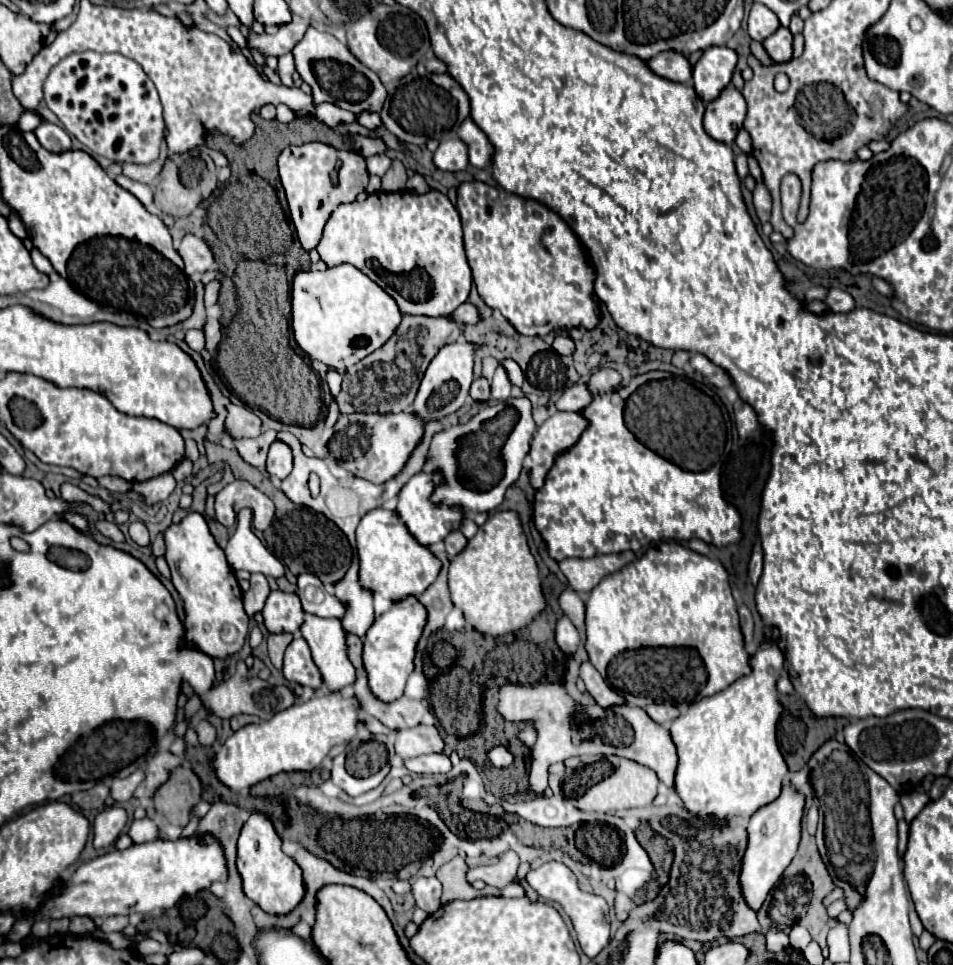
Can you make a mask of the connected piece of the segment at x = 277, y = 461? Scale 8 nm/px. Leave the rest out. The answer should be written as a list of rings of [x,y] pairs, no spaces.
[[[275,441],[269,449],[269,457],[267,457],[267,473],[277,477],[277,479],[285,479],[291,473],[291,465],[293,465],[293,455],[291,449],[281,443]]]

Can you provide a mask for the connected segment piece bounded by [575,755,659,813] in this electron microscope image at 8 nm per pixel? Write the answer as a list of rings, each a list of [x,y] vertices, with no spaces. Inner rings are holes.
[[[617,755],[607,757],[607,761],[615,767],[613,773],[607,779],[603,779],[601,783],[593,785],[583,797],[575,799],[575,807],[579,807],[579,809],[583,809],[586,812],[607,813],[607,811],[615,811],[615,809],[647,807],[655,799],[659,779],[657,779],[653,769],[649,769],[645,765],[639,765],[635,761],[629,761],[629,759],[617,757]]]

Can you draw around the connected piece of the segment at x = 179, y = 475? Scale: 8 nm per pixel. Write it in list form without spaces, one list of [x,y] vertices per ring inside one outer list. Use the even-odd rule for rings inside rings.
[[[184,459],[178,463],[173,469],[173,475],[177,482],[183,481],[186,478],[190,477],[193,472],[193,462],[188,459]]]

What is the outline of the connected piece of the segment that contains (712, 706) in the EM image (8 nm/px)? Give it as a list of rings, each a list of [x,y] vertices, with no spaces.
[[[773,629],[757,655],[751,657],[753,673],[739,677],[733,685],[719,693],[689,705],[687,713],[679,715],[669,729],[679,757],[675,771],[675,793],[691,817],[699,817],[711,825],[729,821],[731,817],[751,817],[757,809],[769,805],[781,793],[781,781],[787,773],[787,765],[777,745],[777,719],[783,711],[775,691],[775,681],[783,669],[783,651],[777,647],[777,637],[779,633]]]

